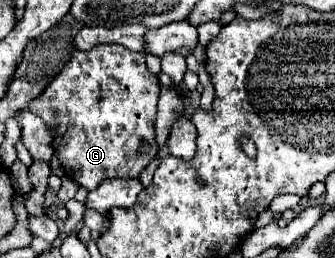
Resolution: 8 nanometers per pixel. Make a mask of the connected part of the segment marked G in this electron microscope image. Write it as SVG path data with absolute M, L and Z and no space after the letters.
M104 43L88 51L74 49L64 69L28 105L52 135L54 153L64 175L86 191L110 177L138 177L156 157L154 117L160 83L148 71L144 55Z

